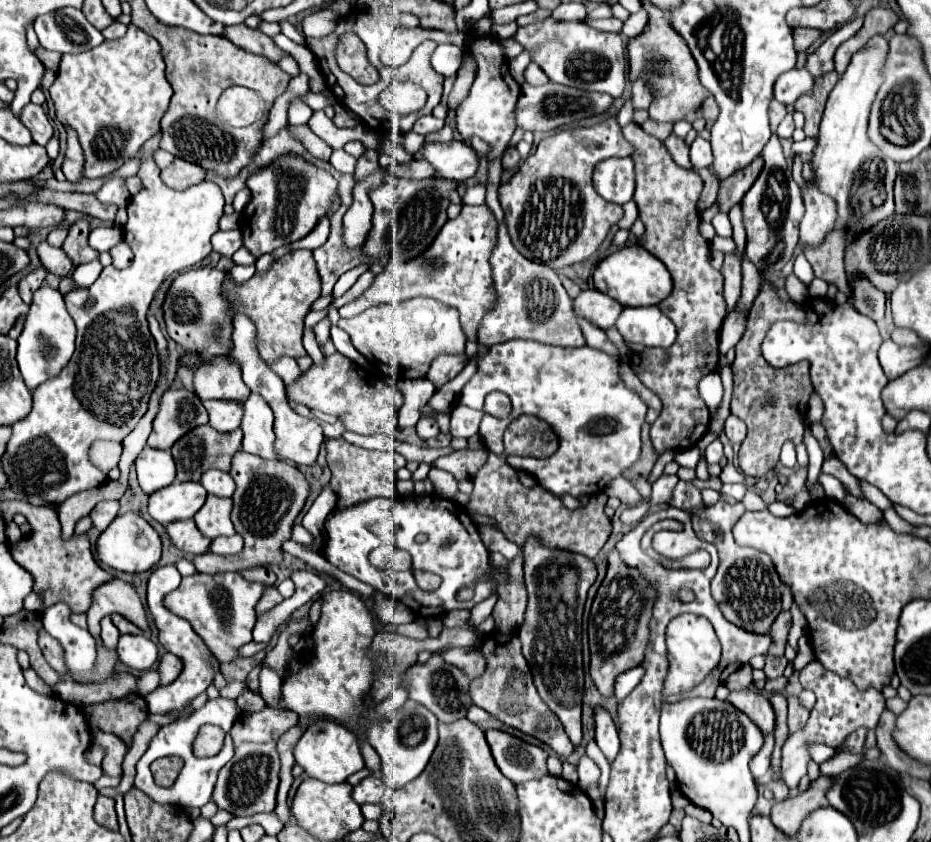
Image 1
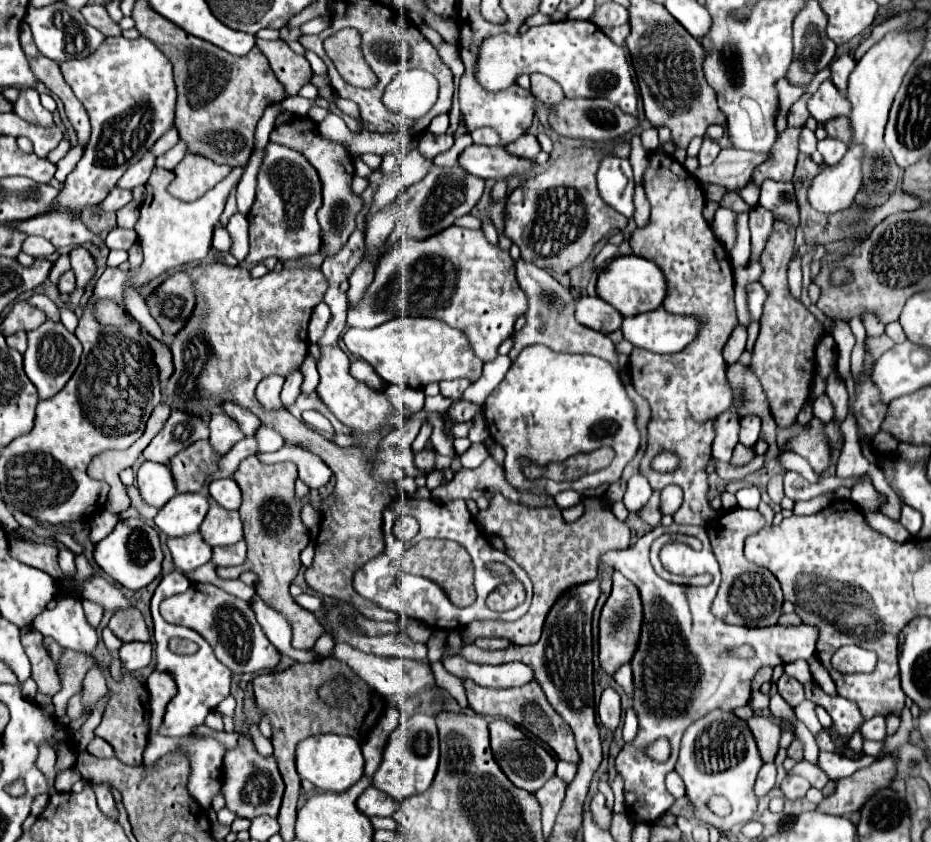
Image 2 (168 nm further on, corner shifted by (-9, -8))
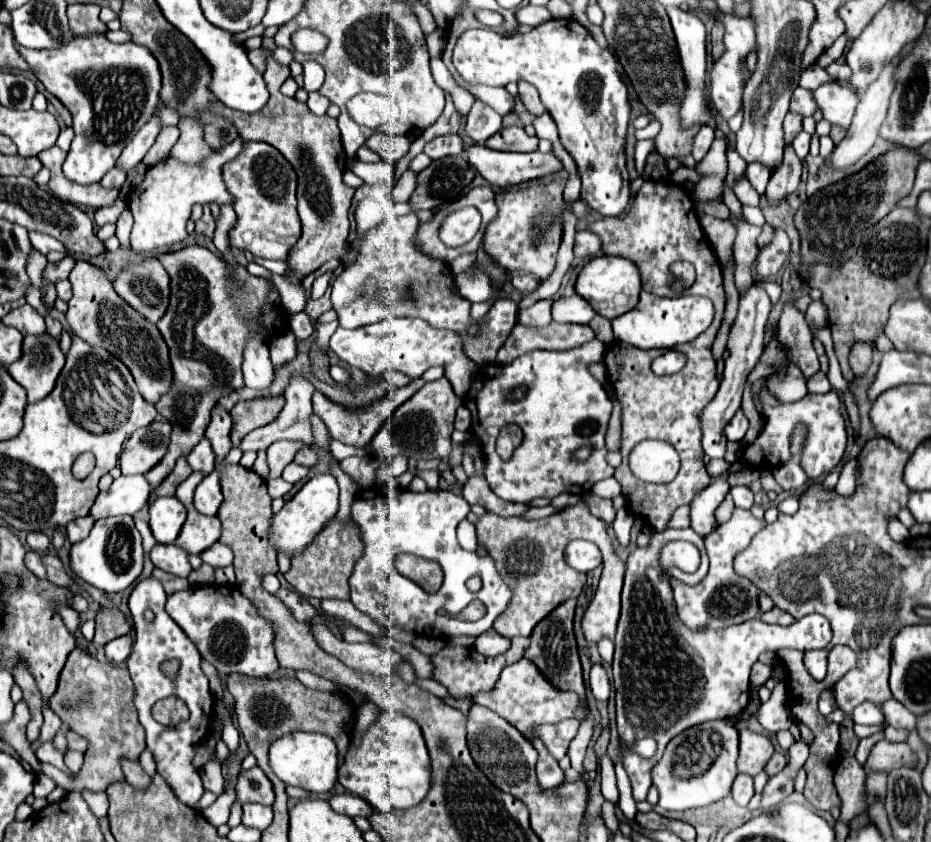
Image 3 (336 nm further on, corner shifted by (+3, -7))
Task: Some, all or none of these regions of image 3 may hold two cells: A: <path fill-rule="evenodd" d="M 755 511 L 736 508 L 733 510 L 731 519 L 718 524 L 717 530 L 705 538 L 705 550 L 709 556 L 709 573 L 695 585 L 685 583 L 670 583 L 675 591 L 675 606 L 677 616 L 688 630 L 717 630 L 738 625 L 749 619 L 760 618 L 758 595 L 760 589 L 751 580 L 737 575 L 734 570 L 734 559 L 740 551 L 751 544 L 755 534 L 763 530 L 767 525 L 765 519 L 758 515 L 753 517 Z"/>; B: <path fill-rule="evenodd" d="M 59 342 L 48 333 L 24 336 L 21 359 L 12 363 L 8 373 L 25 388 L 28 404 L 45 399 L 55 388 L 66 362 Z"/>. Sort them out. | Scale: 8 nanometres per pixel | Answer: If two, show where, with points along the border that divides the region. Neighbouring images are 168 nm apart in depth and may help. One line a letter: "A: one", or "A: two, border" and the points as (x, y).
A: one
B: one

